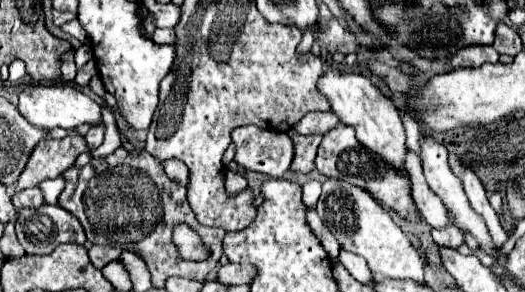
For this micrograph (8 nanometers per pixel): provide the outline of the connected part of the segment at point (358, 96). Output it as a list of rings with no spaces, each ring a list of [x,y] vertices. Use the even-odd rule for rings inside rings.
[[[328,68],[324,70],[324,78],[320,78],[320,90],[330,100],[332,110],[340,118],[340,122],[356,130],[356,138],[364,148],[368,148],[384,164],[388,164],[402,176],[408,174],[406,172],[408,146],[406,146],[406,132],[404,132],[400,112],[366,76],[356,74],[356,72]]]

